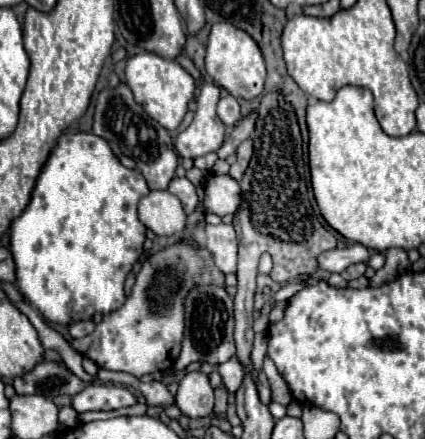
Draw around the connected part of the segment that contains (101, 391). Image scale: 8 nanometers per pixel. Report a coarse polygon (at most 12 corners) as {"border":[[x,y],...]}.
{"border":[[89,384],[73,396],[79,414],[135,404],[129,388]]}

